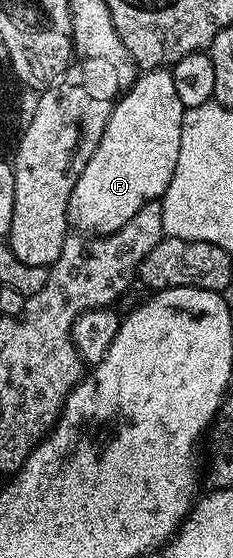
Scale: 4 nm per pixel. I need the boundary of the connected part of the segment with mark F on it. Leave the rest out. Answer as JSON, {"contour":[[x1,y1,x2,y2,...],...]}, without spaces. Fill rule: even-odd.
{"contour":[[169,68,147,69,135,76,133,85,115,100,104,135,100,135,100,143,96,151,92,151,92,159,88,159,88,167,80,171,80,179,76,179,76,187,72,187,66,220,73,228,74,225,78,228,75,230,79,234,105,235,120,231,120,227,140,211,140,207,166,194,180,159,183,112,180,95,176,95,174,74]]}

